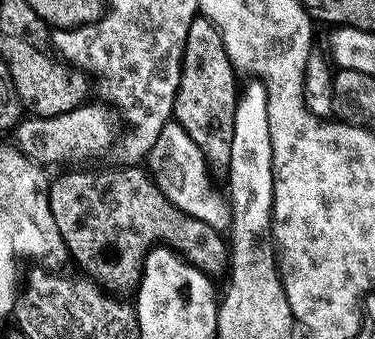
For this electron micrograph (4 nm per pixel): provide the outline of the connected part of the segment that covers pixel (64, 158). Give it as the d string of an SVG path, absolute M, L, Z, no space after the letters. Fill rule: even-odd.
M87 101L82 106L56 117L26 117L16 128L17 146L32 162L51 169L57 163L62 165L82 165L85 159L102 155L114 143L118 135L120 115L113 106L105 102Z

